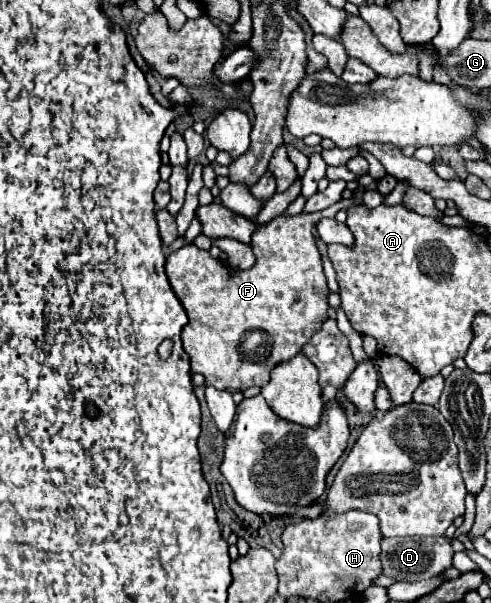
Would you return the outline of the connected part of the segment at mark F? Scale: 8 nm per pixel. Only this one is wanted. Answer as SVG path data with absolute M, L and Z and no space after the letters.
M360 186L354 192L353 198L342 199L323 211L298 215L283 213L277 215L273 221L265 223L263 227L259 227L253 235L251 247L257 257L257 263L247 271L223 267L223 263L212 257L209 251L197 249L195 245L181 247L167 257L165 271L169 283L189 317L189 323L181 331L183 347L191 357L191 371L201 373L205 377L205 385L225 389L229 393L245 391L253 385L263 387L269 381L271 369L295 357L301 351L301 347L313 337L313 333L323 325L329 309L327 303L329 289L323 275L321 255L315 245L313 225L322 218L334 218L341 209L361 204L364 192L364 188Z

